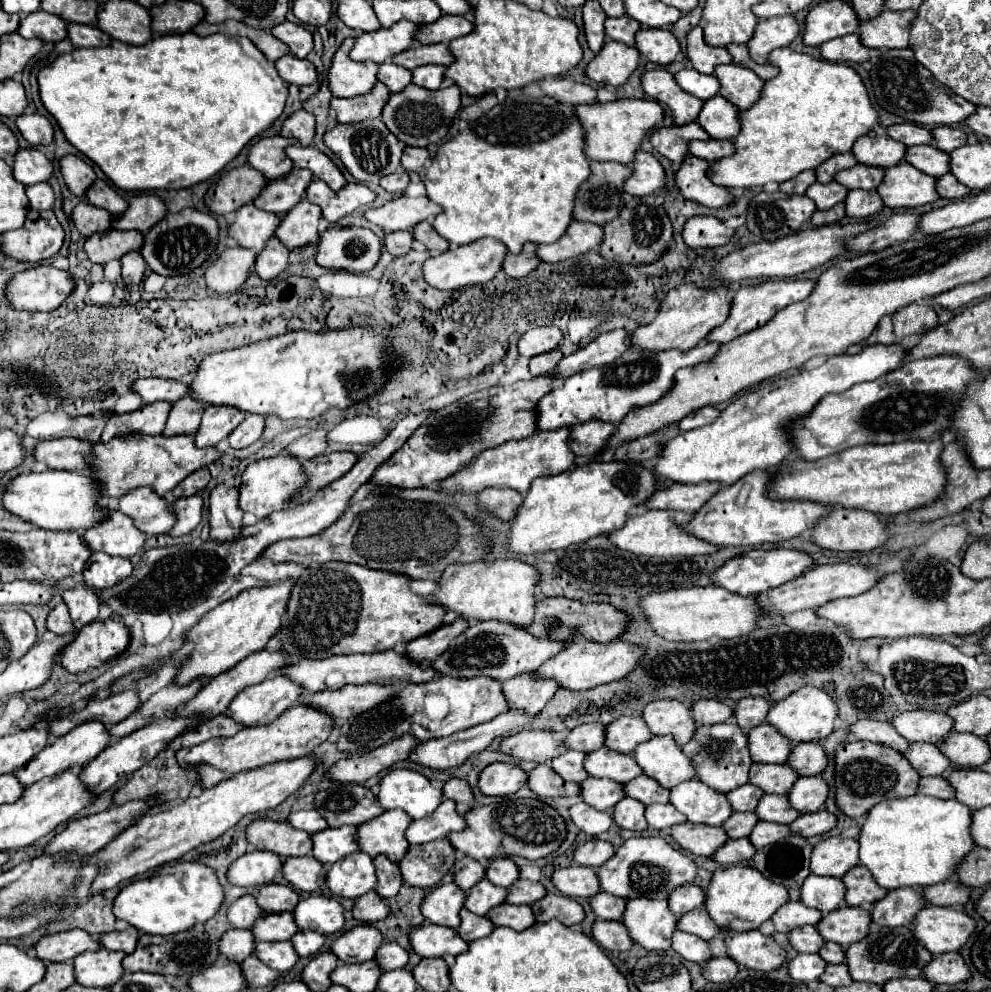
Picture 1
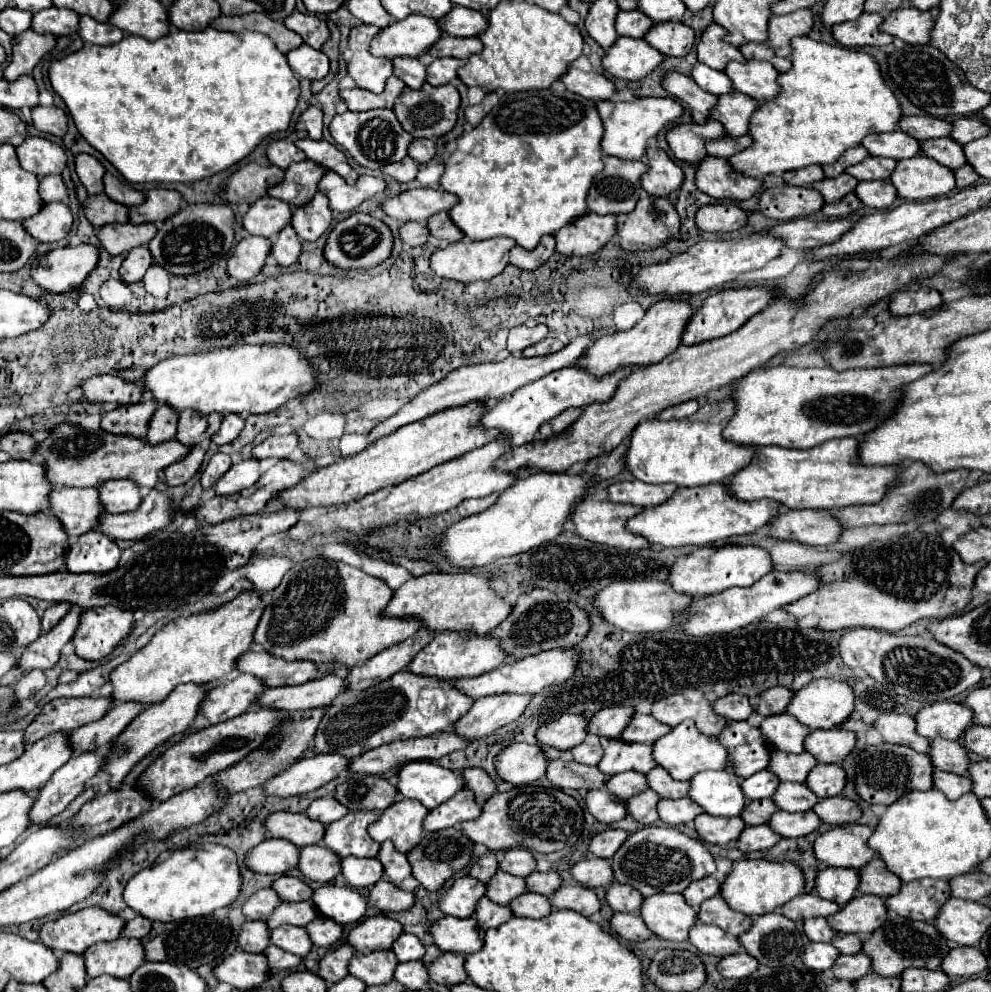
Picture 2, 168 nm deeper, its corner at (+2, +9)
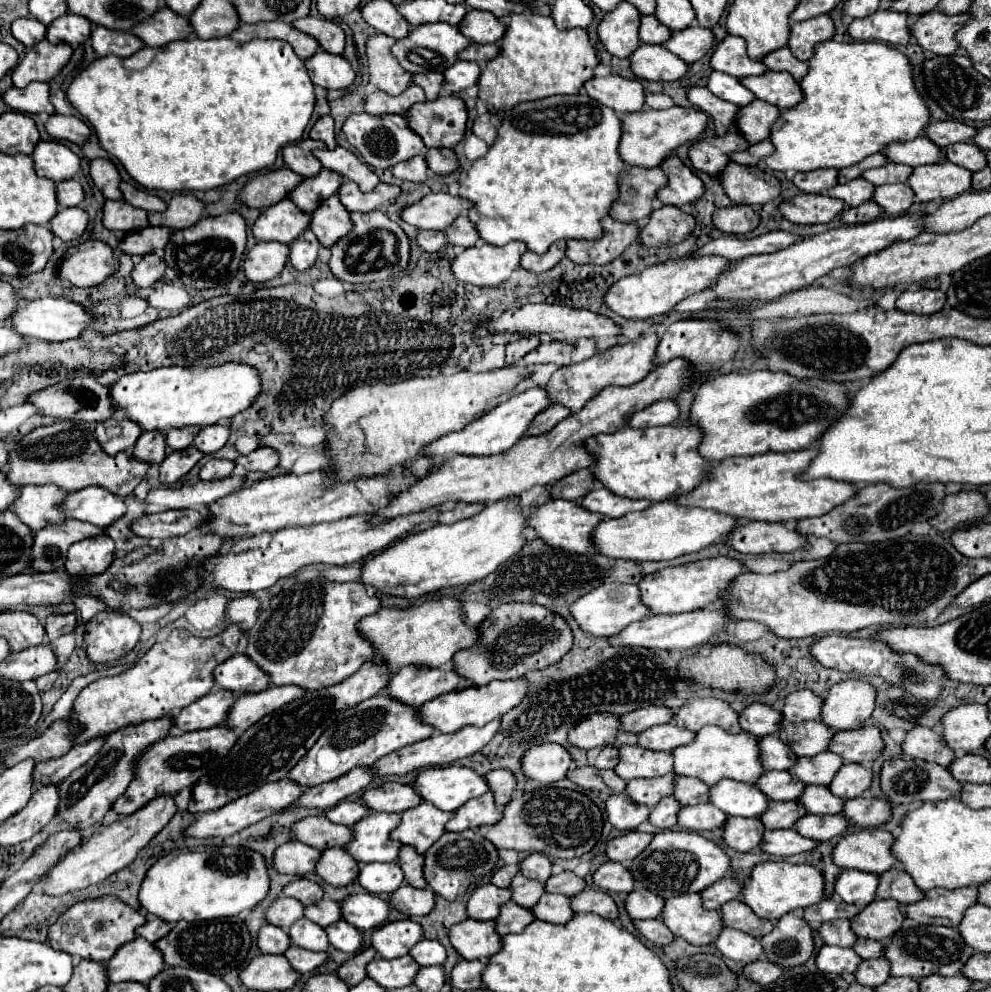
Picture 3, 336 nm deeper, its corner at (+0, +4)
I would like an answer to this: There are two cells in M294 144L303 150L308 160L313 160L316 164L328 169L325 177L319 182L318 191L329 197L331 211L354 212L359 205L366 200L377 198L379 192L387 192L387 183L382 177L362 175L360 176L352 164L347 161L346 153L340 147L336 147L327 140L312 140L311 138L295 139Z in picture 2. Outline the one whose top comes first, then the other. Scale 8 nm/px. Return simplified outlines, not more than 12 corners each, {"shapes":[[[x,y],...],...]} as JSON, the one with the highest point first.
{"shapes":[[[295,139],[308,160],[358,182],[346,153],[327,140]],[[327,171],[318,191],[331,211],[352,213],[387,192],[382,177],[359,175],[348,184]]]}

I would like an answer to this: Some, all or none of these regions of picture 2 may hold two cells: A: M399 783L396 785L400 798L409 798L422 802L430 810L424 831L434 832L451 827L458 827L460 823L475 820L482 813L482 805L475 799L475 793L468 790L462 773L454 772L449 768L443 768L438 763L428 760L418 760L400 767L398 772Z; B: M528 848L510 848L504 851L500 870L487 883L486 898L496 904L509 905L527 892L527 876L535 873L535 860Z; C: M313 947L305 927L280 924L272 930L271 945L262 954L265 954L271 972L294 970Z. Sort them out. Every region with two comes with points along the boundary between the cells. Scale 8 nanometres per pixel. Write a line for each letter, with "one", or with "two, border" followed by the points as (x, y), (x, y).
A: two, border (466, 787), (463, 787), (448, 800), (430, 810)
B: two, border (500, 869), (513, 874), (526, 878)
C: two, border (271, 945), (276, 945), (302, 957)

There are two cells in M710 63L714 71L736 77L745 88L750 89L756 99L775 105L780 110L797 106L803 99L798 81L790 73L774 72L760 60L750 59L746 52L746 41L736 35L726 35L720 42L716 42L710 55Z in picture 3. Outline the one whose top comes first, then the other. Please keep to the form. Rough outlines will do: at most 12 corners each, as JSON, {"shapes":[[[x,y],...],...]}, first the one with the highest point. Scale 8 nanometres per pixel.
{"shapes":[[[726,35],[715,43],[714,71],[736,79],[762,75],[762,61],[747,56],[746,41]],[[767,70],[739,82],[780,110],[803,99],[790,73]]]}

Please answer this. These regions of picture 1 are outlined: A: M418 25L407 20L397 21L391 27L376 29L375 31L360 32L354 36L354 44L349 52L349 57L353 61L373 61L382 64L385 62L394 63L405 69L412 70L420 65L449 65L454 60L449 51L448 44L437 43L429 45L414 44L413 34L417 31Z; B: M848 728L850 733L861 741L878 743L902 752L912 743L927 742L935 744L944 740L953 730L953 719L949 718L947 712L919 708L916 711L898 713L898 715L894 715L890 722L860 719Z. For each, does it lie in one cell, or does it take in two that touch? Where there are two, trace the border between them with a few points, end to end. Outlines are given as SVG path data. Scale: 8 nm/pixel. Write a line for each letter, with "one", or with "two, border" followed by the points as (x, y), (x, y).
A: two, border (414, 45), (396, 52), (388, 61)
B: two, border (890, 721), (890, 724), (910, 743)

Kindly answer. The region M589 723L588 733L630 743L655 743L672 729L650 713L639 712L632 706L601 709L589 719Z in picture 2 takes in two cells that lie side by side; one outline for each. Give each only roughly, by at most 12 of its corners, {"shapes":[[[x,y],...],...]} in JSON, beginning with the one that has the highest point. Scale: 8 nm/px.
{"shapes":[[[632,706],[601,709],[588,733],[620,739],[637,711]],[[637,711],[620,740],[655,743],[672,726]]]}

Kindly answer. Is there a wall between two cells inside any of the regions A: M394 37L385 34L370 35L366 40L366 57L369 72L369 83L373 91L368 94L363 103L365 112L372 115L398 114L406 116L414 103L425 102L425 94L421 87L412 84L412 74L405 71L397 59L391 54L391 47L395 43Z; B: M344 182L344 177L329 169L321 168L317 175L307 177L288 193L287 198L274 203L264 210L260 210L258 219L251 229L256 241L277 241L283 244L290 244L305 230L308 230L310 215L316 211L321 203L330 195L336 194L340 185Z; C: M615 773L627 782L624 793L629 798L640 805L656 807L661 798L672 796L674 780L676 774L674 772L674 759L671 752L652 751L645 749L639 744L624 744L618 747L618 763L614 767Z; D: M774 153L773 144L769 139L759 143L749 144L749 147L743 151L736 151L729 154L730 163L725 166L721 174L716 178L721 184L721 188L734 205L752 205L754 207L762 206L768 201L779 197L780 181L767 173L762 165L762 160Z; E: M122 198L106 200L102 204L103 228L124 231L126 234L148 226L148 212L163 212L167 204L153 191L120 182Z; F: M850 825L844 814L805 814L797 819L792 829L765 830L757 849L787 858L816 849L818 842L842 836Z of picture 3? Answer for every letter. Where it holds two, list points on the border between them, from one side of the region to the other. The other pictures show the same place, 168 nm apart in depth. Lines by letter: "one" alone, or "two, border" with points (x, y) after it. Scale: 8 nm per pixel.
A: two, border (411, 84), (396, 95), (388, 94), (383, 90), (373, 89)
B: two, border (287, 198), (298, 208), (309, 215)
C: two, border (673, 772), (671, 771), (661, 776), (631, 778), (627, 782)
D: two, border (730, 162), (746, 165), (761, 165)
E: two, border (121, 198), (134, 206), (147, 212)
F: two, border (792, 829), (806, 838), (818, 841)

